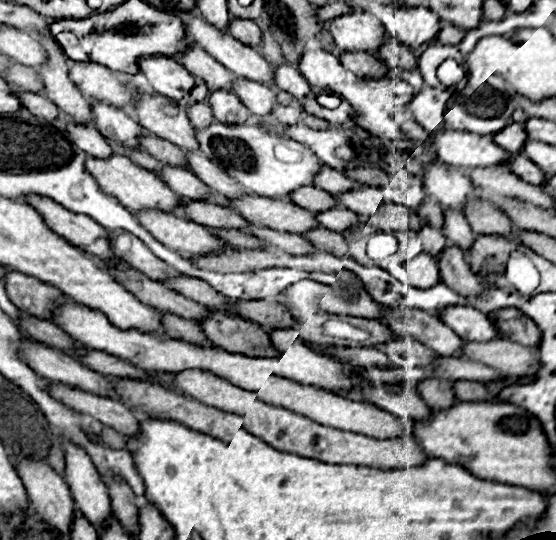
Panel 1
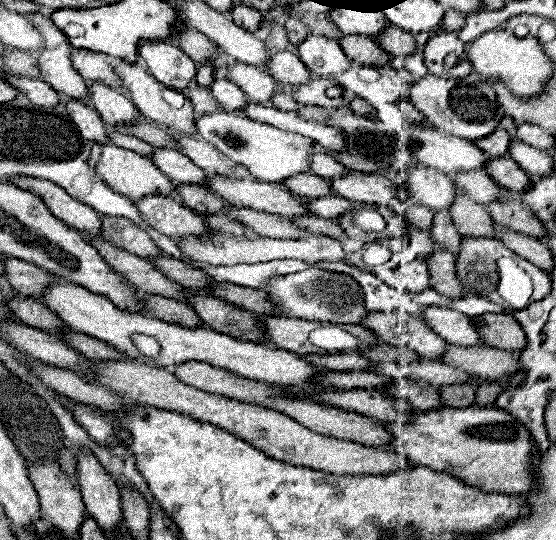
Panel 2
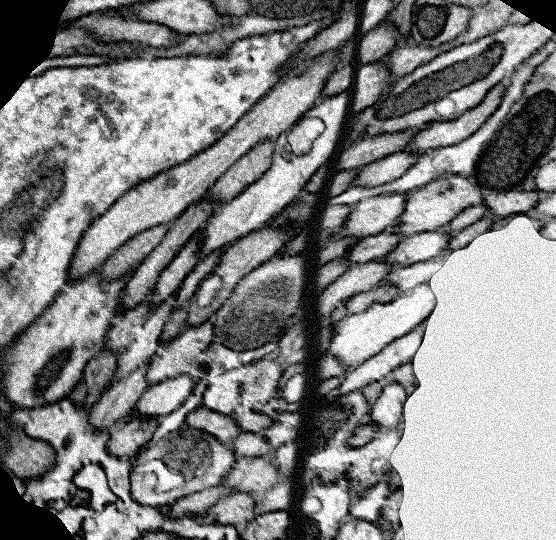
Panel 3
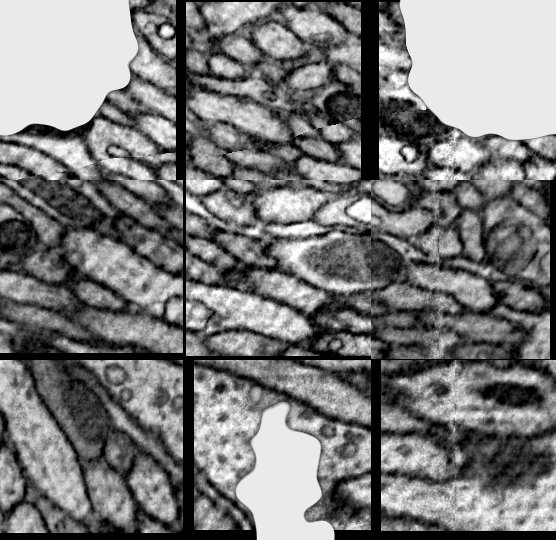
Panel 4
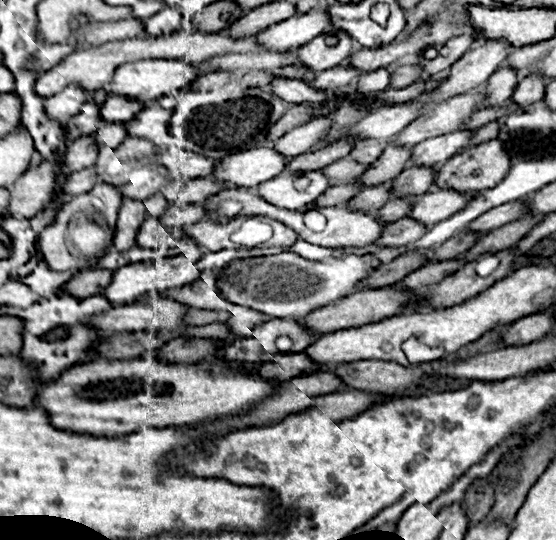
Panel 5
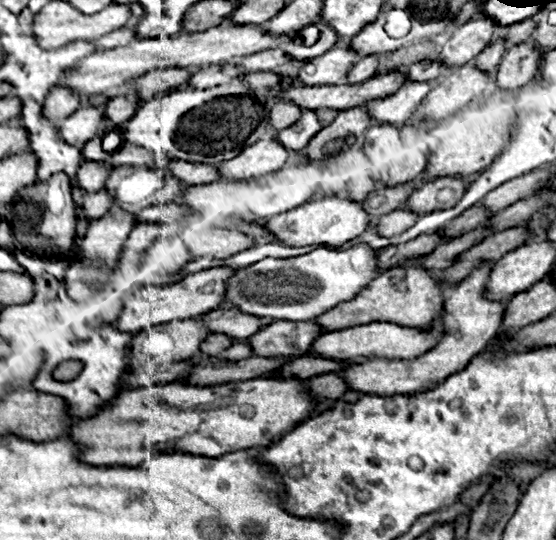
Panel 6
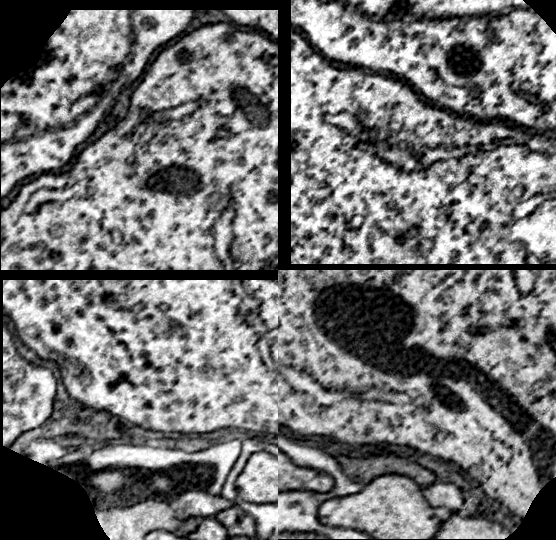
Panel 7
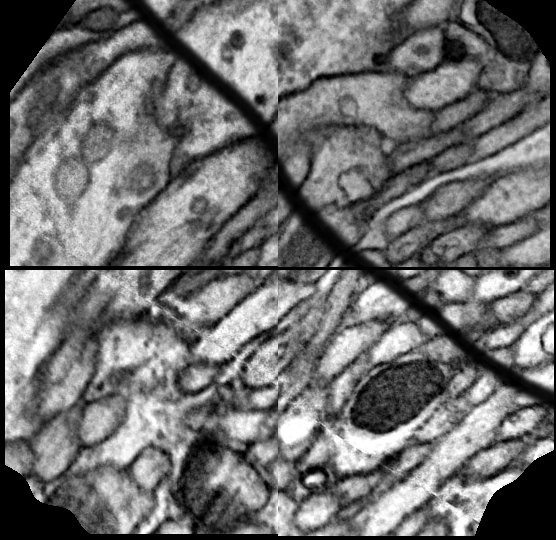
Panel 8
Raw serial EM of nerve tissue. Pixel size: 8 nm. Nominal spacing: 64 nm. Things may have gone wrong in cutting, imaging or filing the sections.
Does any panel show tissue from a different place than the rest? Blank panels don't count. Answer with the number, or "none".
7

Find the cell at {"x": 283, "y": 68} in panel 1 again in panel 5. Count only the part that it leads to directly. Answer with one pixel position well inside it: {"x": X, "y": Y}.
{"x": 314, "y": 56}

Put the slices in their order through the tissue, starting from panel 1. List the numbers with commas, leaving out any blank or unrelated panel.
1, 2, 3, 4, 5, 6, 8

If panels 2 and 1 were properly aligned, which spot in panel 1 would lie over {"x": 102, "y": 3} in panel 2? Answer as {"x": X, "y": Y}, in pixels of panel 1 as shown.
{"x": 96, "y": 12}

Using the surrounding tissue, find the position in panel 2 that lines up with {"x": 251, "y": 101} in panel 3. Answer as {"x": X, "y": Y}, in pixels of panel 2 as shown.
{"x": 145, "y": 408}

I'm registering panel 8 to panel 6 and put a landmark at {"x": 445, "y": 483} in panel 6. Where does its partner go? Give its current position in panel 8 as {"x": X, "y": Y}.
{"x": 228, "y": 30}

